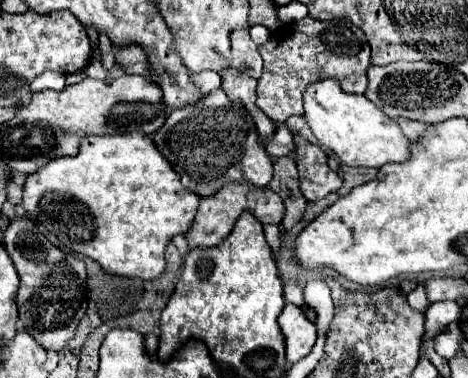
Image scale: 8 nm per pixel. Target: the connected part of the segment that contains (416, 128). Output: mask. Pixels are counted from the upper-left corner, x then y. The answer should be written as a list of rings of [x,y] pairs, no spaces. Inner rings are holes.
[[[397,120],[397,124],[401,126],[403,134],[405,134],[411,142],[417,142],[417,140],[425,134],[425,130],[429,128],[429,124],[425,124],[425,122],[405,122],[405,120]]]

